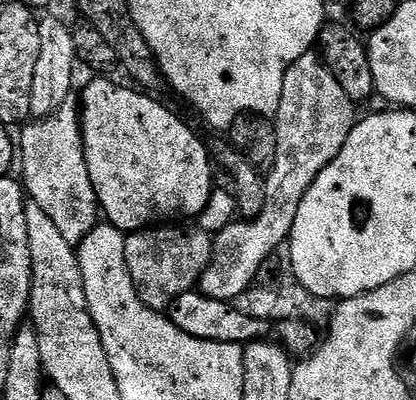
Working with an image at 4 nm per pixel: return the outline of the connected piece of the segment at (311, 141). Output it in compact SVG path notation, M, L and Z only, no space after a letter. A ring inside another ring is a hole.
M308 51L302 53L294 63L288 67L283 76L283 90L281 91L280 109L273 114L273 122L277 135L276 161L265 177L267 202L254 219L235 219L220 233L214 234L211 247L211 262L209 267L199 276L198 292L204 293L209 299L221 299L222 301L238 302L243 294L256 284L255 276L263 269L263 264L278 251L284 248L285 242L290 238L291 228L297 219L297 207L301 207L301 199L305 199L305 191L325 171L333 159L345 147L345 139L353 131L357 124L355 117L356 102L351 100L350 95L337 83L333 71L324 63L318 52Z

